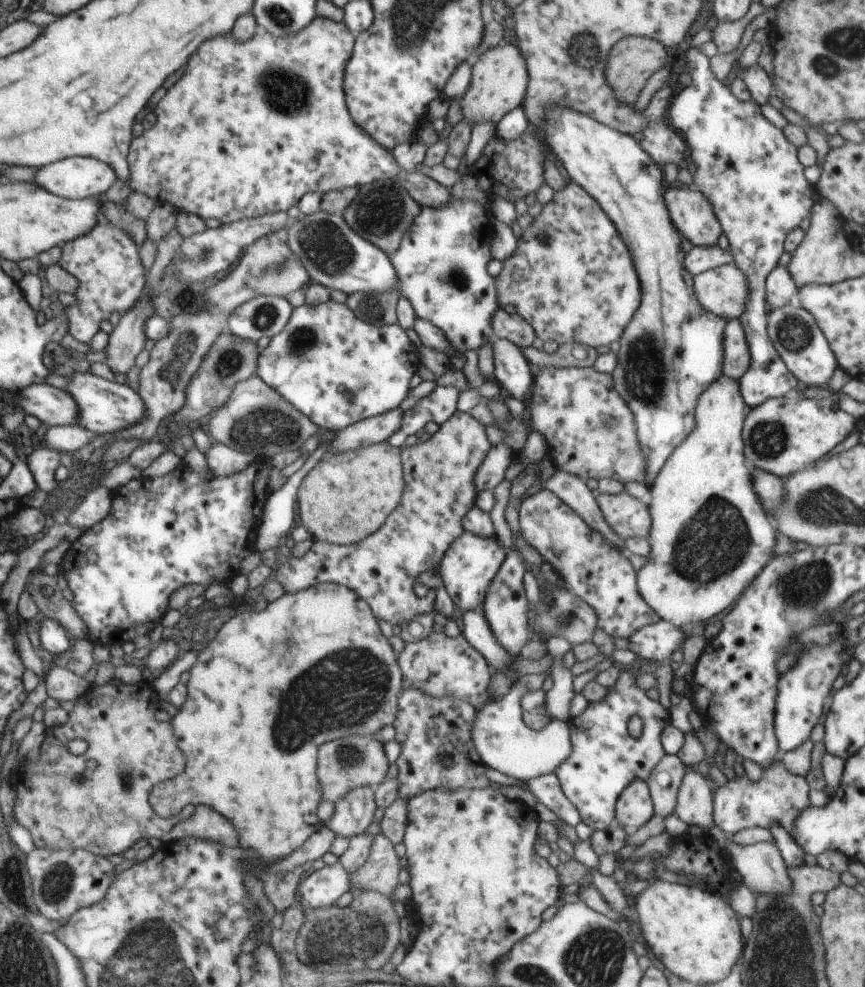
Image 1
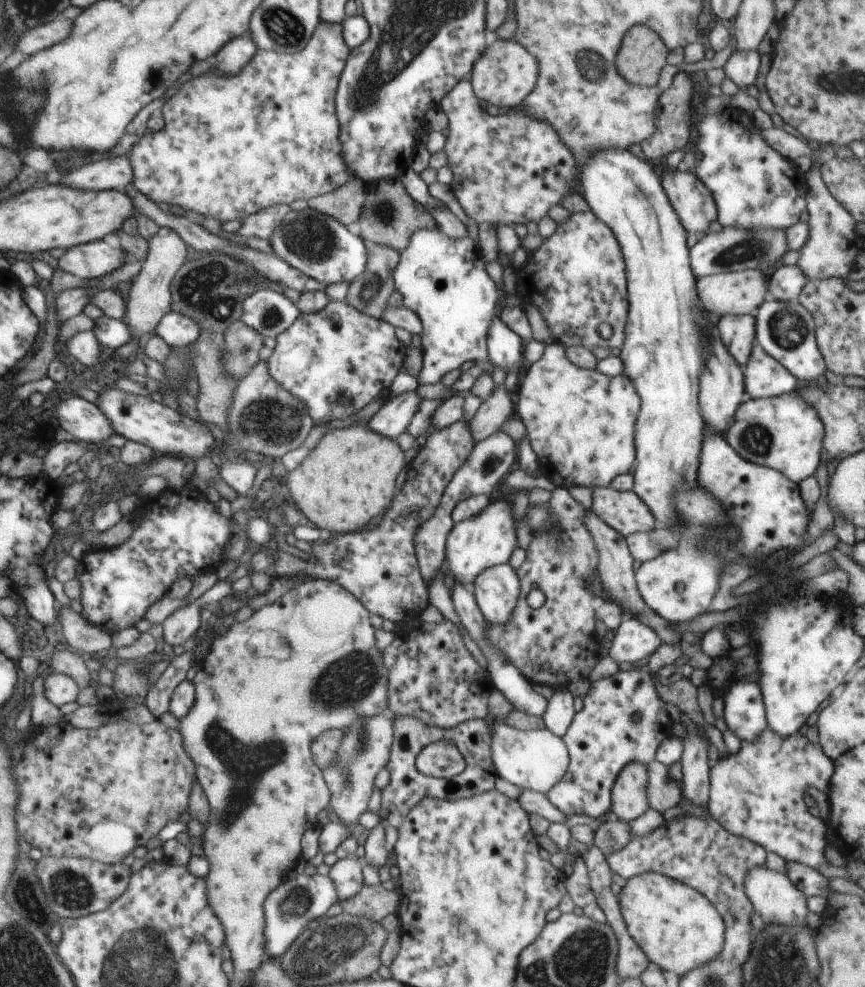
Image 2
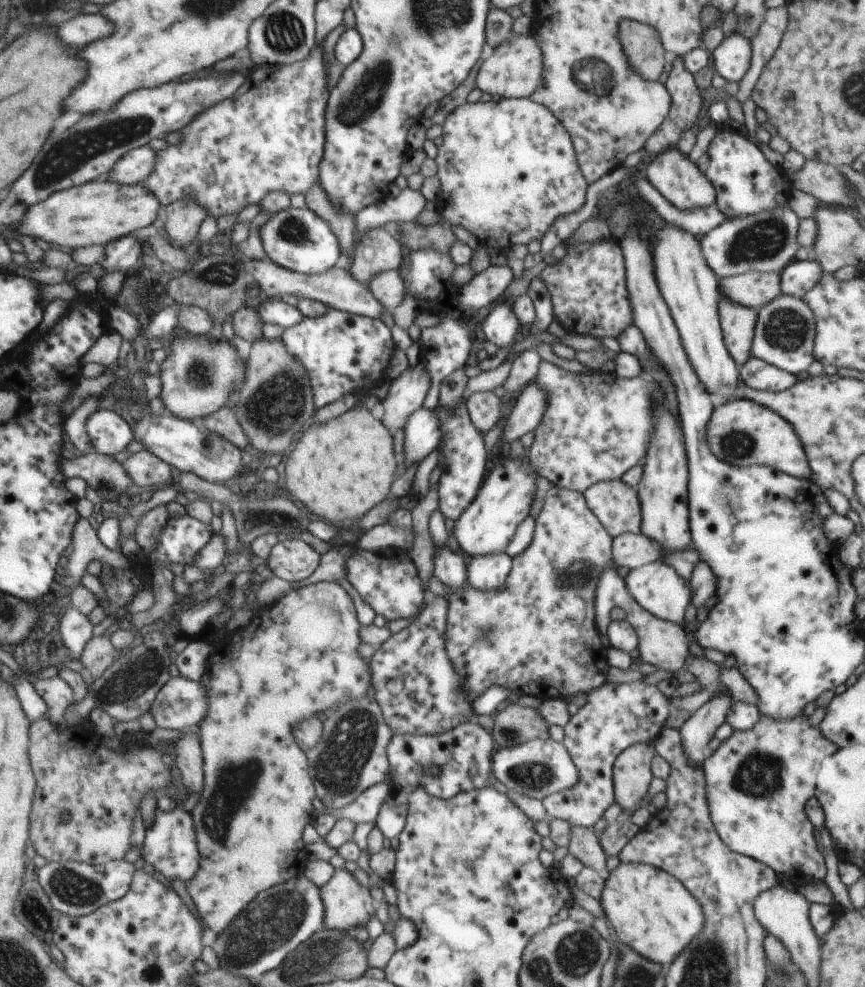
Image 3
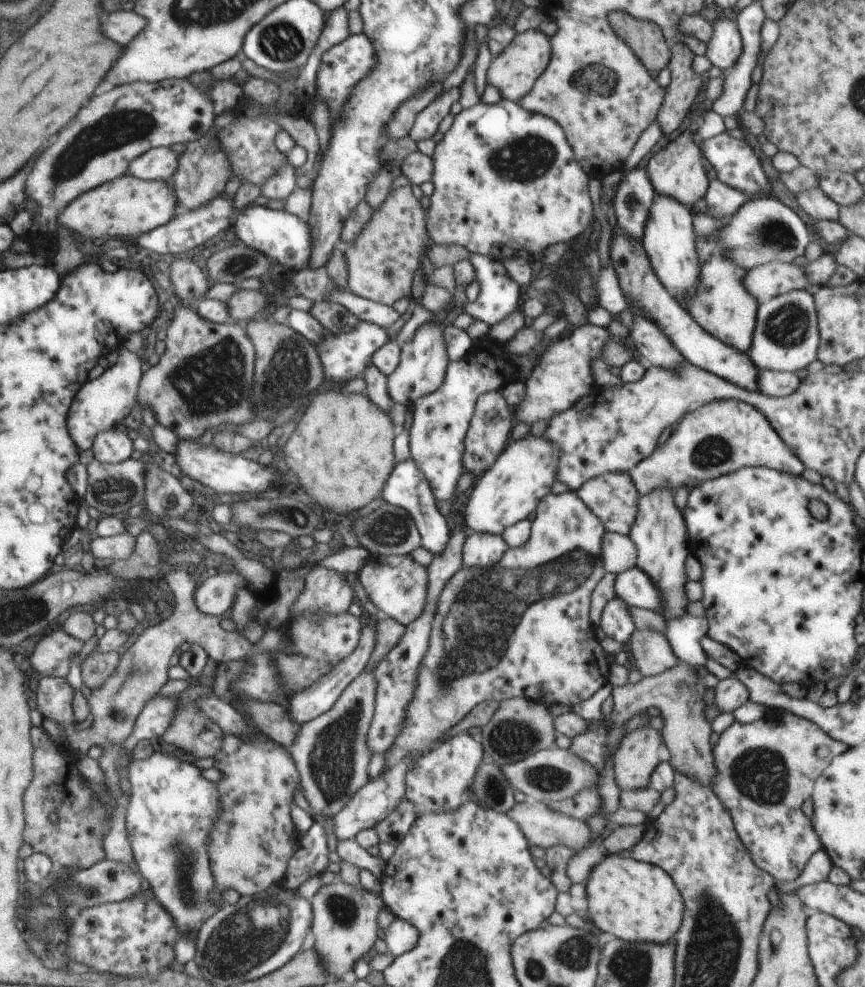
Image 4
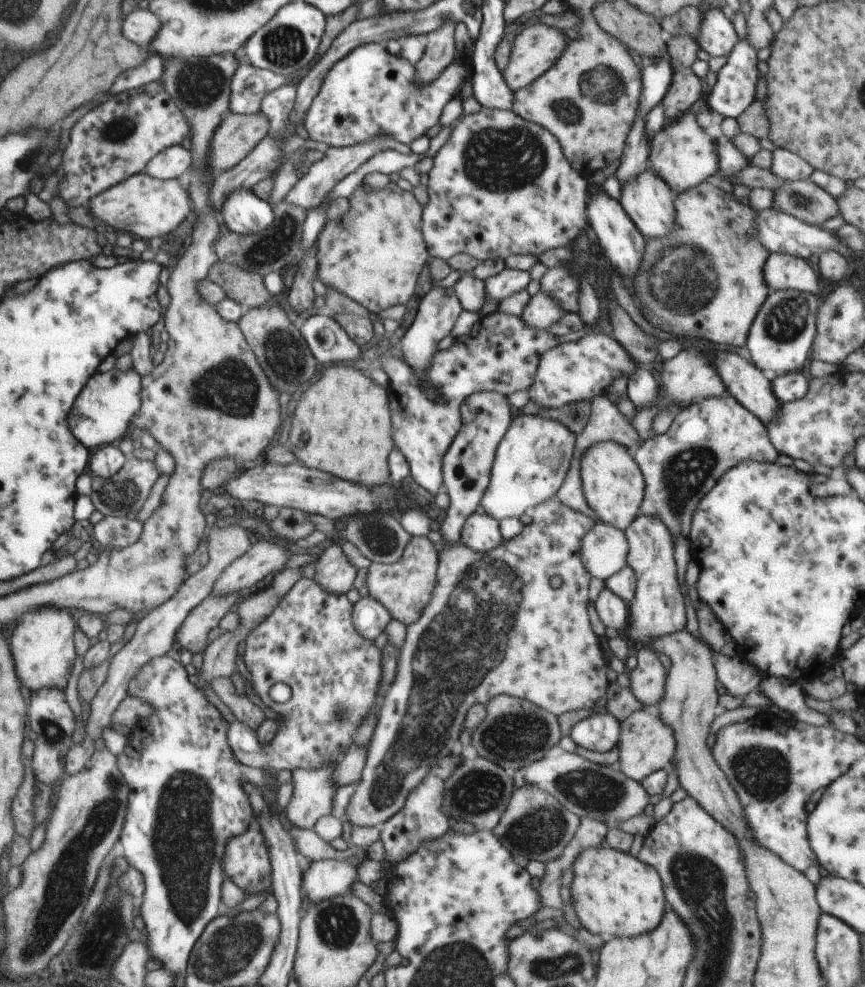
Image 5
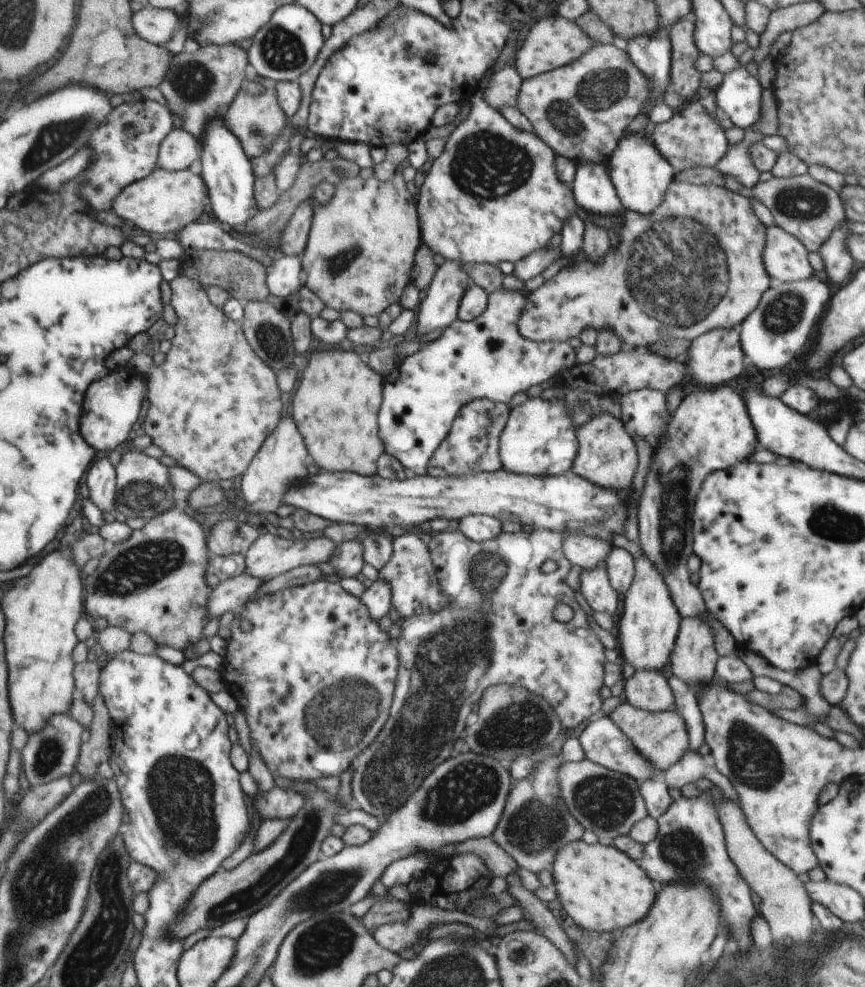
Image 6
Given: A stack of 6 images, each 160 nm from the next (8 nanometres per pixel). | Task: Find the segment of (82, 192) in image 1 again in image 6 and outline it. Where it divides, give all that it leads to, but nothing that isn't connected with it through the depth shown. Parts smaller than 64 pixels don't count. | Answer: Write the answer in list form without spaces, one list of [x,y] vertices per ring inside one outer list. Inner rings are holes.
[[[174,127],[160,143],[158,164],[169,171],[187,169],[200,156],[197,138],[182,127]]]

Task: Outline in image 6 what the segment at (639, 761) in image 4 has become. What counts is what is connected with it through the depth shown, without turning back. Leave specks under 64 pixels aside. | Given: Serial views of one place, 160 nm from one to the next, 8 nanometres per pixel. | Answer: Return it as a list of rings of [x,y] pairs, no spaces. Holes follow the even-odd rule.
[[[623,700],[606,717],[632,741],[632,744],[640,751],[640,754],[647,758],[647,761],[662,772],[674,766],[689,750],[686,722],[678,711],[651,713],[637,709]]]

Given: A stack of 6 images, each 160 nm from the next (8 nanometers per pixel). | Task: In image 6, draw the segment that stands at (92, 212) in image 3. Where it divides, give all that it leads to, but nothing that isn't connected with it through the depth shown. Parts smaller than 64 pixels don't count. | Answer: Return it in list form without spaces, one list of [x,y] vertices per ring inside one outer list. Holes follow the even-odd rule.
[[[158,166],[146,178],[130,183],[114,199],[112,211],[140,233],[157,238],[172,237],[190,223],[205,218],[209,209],[205,182],[189,169],[169,171]]]

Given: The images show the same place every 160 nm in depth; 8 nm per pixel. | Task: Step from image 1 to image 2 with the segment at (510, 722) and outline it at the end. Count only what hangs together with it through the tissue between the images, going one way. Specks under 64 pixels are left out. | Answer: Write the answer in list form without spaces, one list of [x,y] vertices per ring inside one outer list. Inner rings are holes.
[[[504,721],[491,722],[491,755],[498,777],[522,790],[546,794],[558,784],[569,767],[569,752],[563,738],[552,734],[546,728],[520,730],[508,726]]]

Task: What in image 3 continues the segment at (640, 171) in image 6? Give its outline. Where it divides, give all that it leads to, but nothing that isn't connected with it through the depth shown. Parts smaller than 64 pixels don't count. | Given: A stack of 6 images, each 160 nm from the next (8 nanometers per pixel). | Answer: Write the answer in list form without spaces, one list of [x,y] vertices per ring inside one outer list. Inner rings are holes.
[[[666,220],[654,242],[654,272],[658,288],[670,308],[672,320],[680,332],[684,350],[694,366],[698,378],[708,392],[718,392],[727,400],[734,397],[740,368],[730,356],[723,340],[721,324],[718,322],[719,279],[706,264],[701,242],[693,234]]]

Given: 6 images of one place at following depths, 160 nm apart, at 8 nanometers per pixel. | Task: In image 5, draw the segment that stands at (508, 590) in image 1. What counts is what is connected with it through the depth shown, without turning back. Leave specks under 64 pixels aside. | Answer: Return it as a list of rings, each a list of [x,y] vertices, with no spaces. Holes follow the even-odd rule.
[[[484,510],[473,512],[462,527],[460,541],[477,553],[492,550],[503,541],[499,520]]]

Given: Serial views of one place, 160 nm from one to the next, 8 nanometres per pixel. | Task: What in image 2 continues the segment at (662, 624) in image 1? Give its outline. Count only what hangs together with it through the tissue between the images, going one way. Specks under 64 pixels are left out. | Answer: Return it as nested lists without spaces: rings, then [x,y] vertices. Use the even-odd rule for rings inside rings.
[[[632,616],[624,617],[614,630],[615,635],[609,648],[609,655],[618,664],[620,662],[638,662],[650,658],[662,644],[661,638],[643,622]]]

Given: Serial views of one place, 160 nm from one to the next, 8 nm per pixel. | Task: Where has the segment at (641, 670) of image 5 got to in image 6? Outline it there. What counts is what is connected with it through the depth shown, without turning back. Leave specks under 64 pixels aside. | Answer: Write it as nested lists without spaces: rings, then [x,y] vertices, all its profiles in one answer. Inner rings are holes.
[[[638,671],[624,681],[622,698],[637,709],[657,713],[674,706],[674,694],[658,671]]]

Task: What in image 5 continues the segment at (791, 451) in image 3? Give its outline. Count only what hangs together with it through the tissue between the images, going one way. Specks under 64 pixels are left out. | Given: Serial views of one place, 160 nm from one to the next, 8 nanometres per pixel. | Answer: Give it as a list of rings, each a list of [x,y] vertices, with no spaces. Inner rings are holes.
[[[724,392],[723,396],[712,396],[712,398],[682,408],[667,432],[659,435],[654,434],[642,441],[632,455],[645,480],[639,512],[647,517],[660,519],[665,523],[675,542],[680,534],[689,539],[691,524],[698,503],[729,468],[744,461],[774,463],[777,462],[778,452],[771,445],[765,424],[754,413],[746,410],[734,396]]]

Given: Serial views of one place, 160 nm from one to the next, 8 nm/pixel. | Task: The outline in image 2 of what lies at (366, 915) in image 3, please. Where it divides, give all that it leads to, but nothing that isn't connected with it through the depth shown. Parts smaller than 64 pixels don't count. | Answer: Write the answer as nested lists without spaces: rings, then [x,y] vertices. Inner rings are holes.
[[[355,855],[338,859],[330,868],[329,875],[337,890],[338,902],[356,896],[364,885],[363,864]]]

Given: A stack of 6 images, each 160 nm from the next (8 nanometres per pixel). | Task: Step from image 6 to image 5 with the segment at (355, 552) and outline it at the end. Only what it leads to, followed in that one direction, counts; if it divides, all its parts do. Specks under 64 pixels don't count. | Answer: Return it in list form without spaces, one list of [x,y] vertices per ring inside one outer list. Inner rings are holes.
[[[332,544],[320,548],[321,557],[315,563],[314,580],[331,593],[346,594],[353,586],[358,569],[344,554],[343,548]]]

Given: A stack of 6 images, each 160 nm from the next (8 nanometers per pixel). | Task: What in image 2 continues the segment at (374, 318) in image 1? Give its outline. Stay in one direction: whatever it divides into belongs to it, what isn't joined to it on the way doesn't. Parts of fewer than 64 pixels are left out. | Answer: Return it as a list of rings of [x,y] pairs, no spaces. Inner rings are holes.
[[[364,240],[367,248],[366,268],[351,282],[345,301],[380,319],[385,306],[395,292],[393,270],[400,262],[399,251],[392,247]]]

